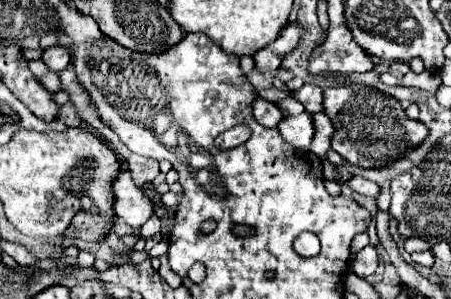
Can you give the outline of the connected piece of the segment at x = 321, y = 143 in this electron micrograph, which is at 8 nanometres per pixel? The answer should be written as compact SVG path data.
M313 114L313 120L315 120L315 136L313 136L313 142L311 142L311 152L317 154L323 160L327 150L331 150L333 122L325 114Z

